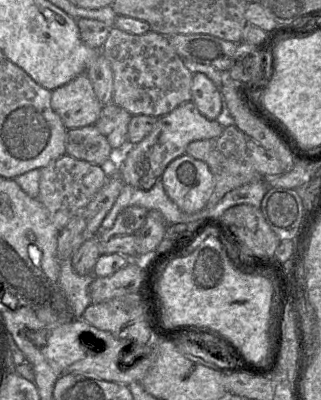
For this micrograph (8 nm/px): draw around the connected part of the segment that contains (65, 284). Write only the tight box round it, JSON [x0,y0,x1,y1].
[59,259,93,318]

